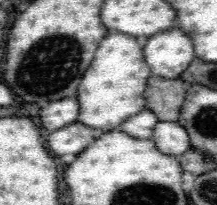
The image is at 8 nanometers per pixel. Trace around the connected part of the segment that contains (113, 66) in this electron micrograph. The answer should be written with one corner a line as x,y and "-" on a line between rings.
121,32
111,33
101,41
93,63
85,71
79,85
79,121
83,125
107,133
111,129
119,129
121,123
145,108
144,93
152,75
143,57
143,45
137,41
141,43
140,39

